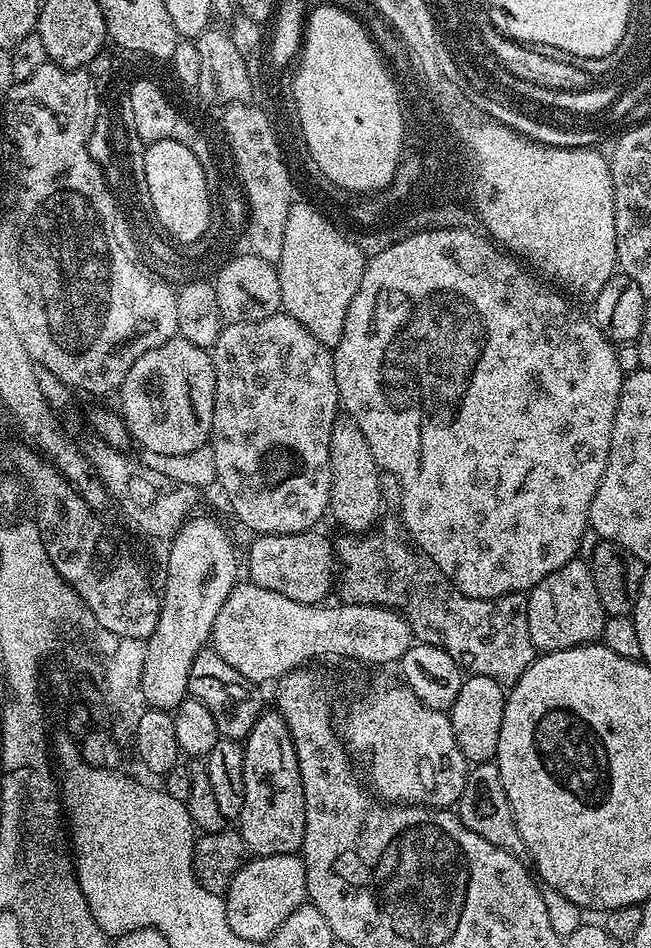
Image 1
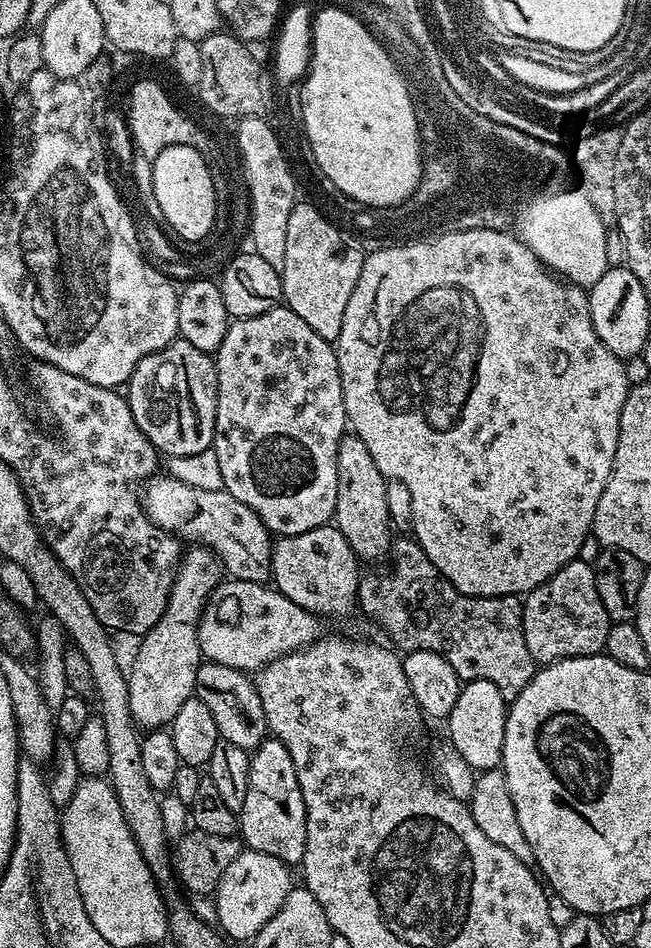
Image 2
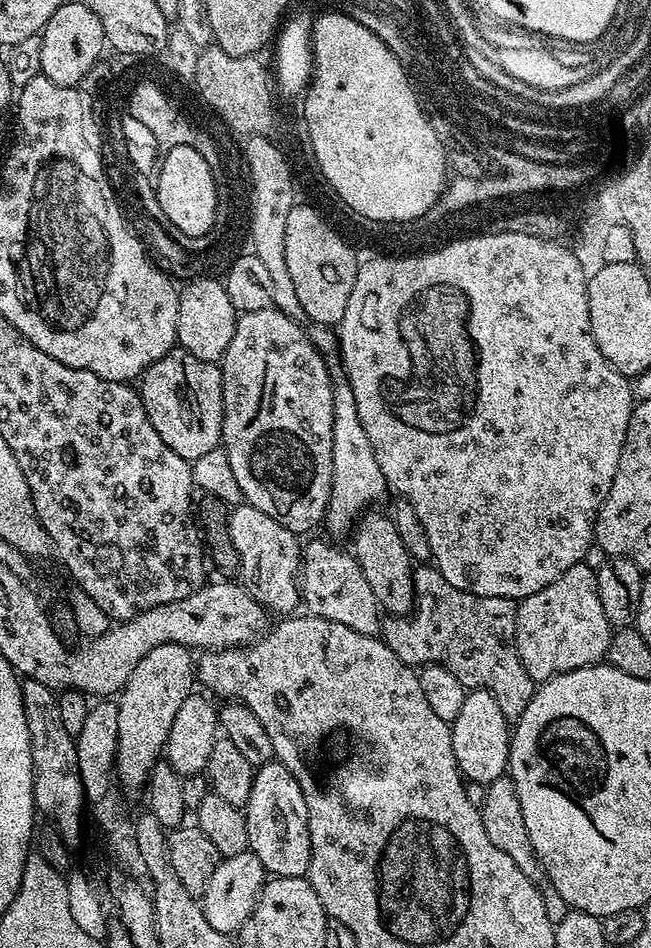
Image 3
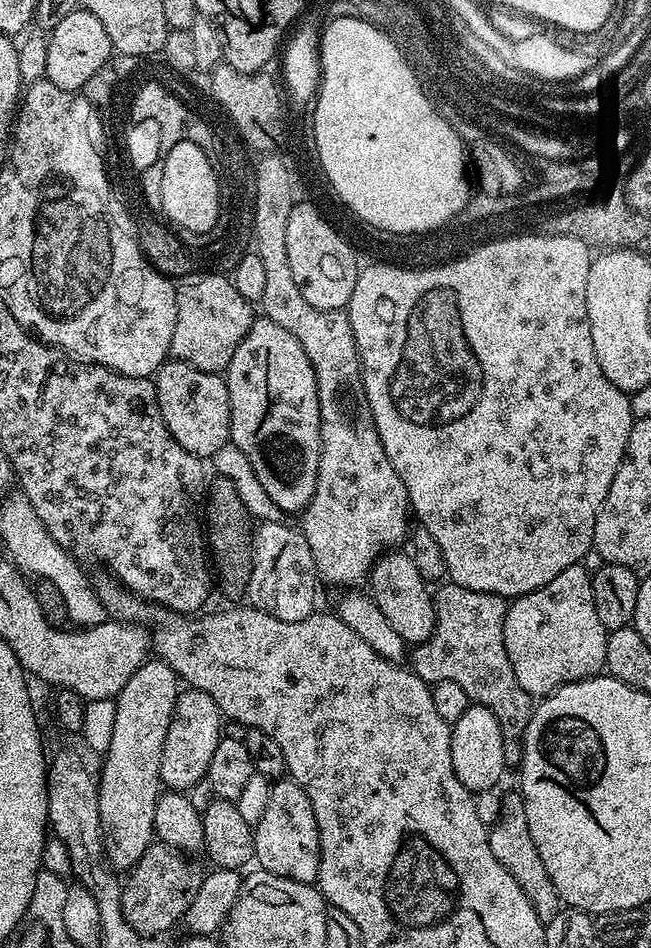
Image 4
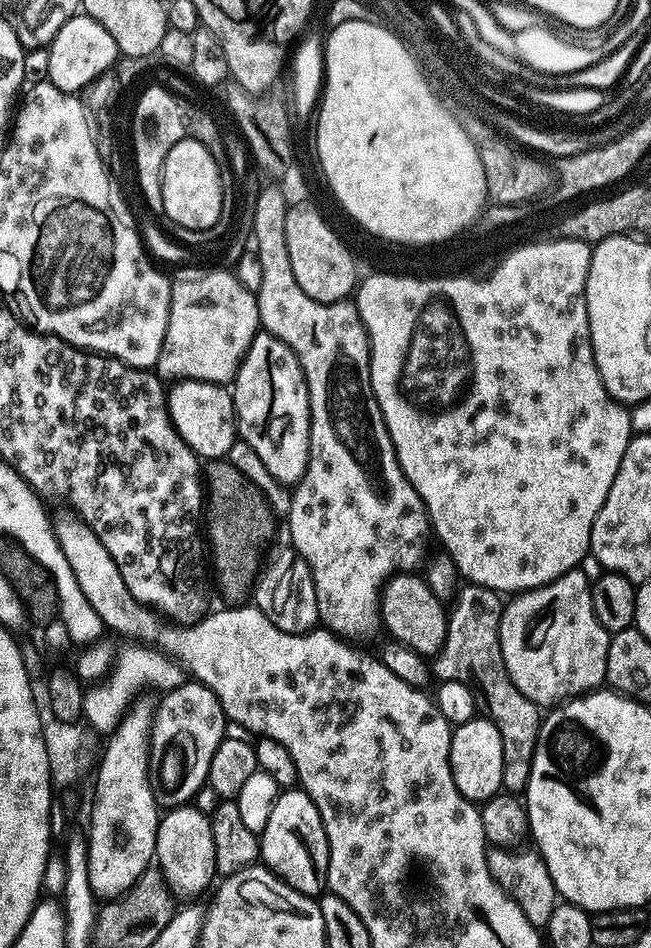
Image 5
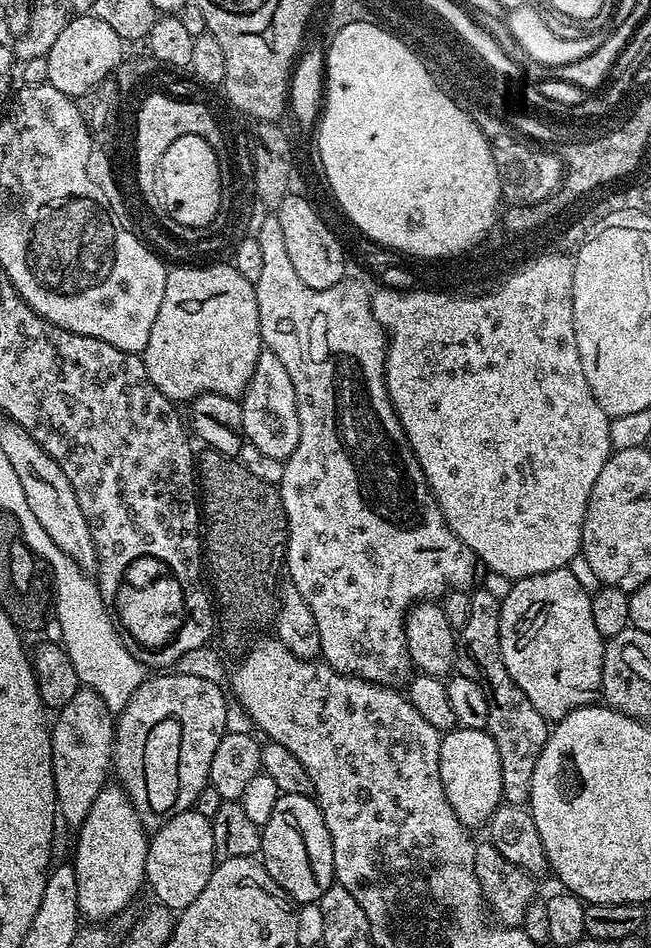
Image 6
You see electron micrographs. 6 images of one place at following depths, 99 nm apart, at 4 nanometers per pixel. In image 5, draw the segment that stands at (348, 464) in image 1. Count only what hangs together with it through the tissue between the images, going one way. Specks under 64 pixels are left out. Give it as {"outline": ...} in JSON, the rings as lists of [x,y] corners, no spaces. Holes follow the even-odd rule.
{"outline":[[[397,574],[384,585],[380,598],[383,627],[395,643],[425,658],[435,657],[446,642],[448,612],[445,601],[434,598],[427,579],[420,574]]]}

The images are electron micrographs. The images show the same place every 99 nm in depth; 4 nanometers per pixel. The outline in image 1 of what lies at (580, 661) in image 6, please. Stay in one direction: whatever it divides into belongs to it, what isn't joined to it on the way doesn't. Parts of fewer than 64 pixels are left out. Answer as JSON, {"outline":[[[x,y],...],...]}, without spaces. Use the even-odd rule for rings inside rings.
{"outline":[[[587,559],[566,562],[566,566],[542,578],[542,582],[527,593],[526,599],[530,638],[541,653],[595,644],[603,637],[606,613],[602,602],[598,602],[598,590],[594,590],[594,578]]]}

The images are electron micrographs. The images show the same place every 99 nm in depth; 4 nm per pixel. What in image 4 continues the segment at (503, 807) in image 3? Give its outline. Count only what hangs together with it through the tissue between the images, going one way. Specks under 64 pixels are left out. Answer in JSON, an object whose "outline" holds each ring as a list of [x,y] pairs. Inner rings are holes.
{"outline":[[[513,790],[509,796],[505,795],[501,799],[500,817],[488,828],[488,841],[490,842],[490,850],[494,850],[494,858],[507,863],[510,874],[516,879],[520,887],[520,896],[527,900],[530,906],[534,906],[534,914],[538,914],[540,923],[543,925],[548,924],[550,918],[554,918],[554,914],[560,912],[562,901],[554,882],[550,878],[550,874],[546,870],[546,866],[542,862],[542,858],[538,854],[538,846],[534,846],[534,838],[530,834],[530,826],[524,809],[524,797],[519,791]]]}

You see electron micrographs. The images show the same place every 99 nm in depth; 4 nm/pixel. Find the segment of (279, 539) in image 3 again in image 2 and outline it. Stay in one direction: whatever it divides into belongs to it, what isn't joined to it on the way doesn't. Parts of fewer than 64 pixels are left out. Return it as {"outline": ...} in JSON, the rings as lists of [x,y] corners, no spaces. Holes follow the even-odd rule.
{"outline":[[[157,474],[147,481],[146,487],[148,489],[143,489],[142,492],[142,507],[144,513],[147,514],[151,519],[152,523],[159,526],[159,528],[164,529],[165,532],[169,534],[175,534],[181,541],[187,542],[187,540],[192,540],[199,542],[201,545],[207,546],[220,557],[220,563],[222,565],[223,571],[227,573],[229,577],[233,580],[245,580],[246,582],[254,582],[255,584],[263,584],[272,575],[272,550],[274,547],[273,537],[268,531],[268,527],[261,522],[254,510],[250,510],[250,506],[246,506],[242,502],[238,502],[238,498],[234,498],[229,492],[223,490],[198,490],[195,486],[186,486],[186,482],[178,482],[174,477],[167,474]]]}

